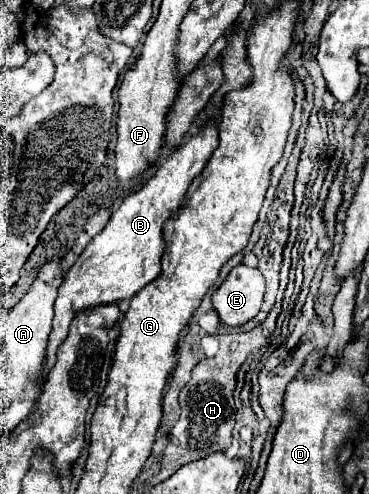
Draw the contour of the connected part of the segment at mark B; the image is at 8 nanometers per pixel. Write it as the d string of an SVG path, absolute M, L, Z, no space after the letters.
M207 120L181 148L177 148L157 170L155 174L147 180L147 184L143 188L139 188L137 192L129 194L123 198L121 206L113 212L111 220L107 222L107 226L103 228L101 234L97 234L87 248L83 250L83 254L77 258L77 262L69 268L69 274L65 276L61 288L59 288L59 296L55 300L55 318L53 318L53 332L49 336L49 346L47 346L47 360L45 360L45 374L51 370L51 366L55 364L55 352L59 348L59 344L67 338L69 332L69 322L75 316L75 312L97 306L97 304L113 304L113 302L121 302L125 298L135 296L143 286L147 286L151 280L155 280L161 272L161 258L165 252L165 238L163 238L163 224L167 218L171 218L179 208L181 202L185 198L185 192L191 186L191 180L195 180L203 168L207 166L211 154L215 152L219 144L219 122Z

